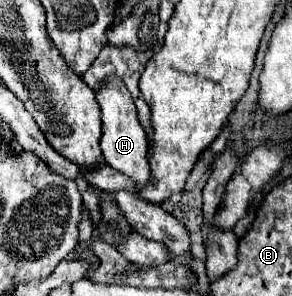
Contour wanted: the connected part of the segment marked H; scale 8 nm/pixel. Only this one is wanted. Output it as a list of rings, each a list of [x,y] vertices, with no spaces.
[[[109,77],[101,89],[95,91],[95,99],[101,107],[101,119],[103,119],[103,137],[101,137],[101,151],[105,157],[105,163],[113,169],[129,175],[137,189],[141,189],[149,181],[149,161],[147,161],[147,135],[139,123],[137,109],[133,105],[133,99],[129,97],[129,91],[125,89],[125,83],[117,77]]]

